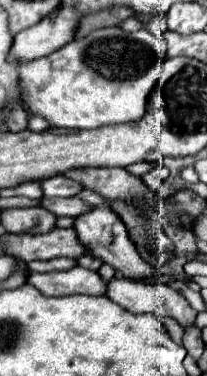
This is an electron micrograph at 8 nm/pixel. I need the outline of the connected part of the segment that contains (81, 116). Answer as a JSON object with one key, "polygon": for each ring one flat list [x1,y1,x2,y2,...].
{"polygon":[[100,28,82,40,72,40,58,52,18,66,24,106,32,116,42,116,54,128,92,130,142,118,146,102,158,82,166,42,148,30,124,32]]}

